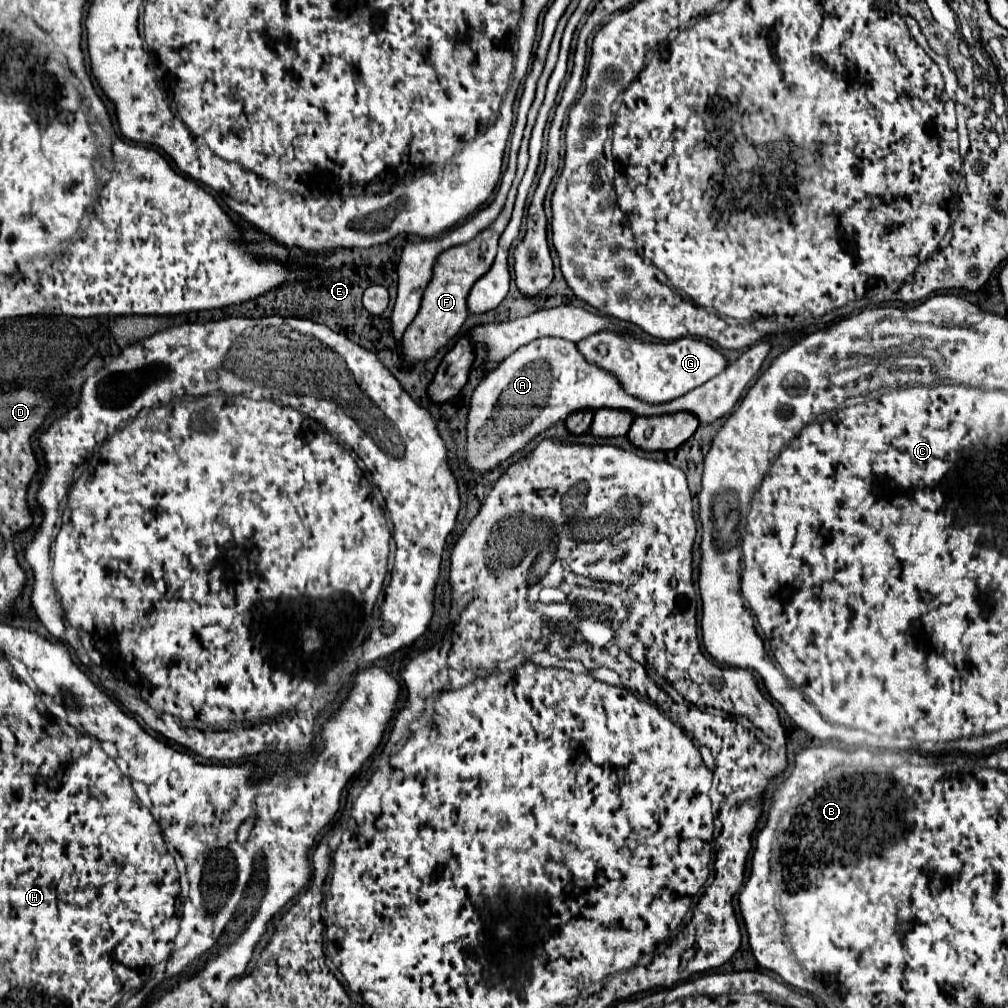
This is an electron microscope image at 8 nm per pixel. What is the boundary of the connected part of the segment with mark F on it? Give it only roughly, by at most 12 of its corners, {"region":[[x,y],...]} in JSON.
{"region":[[527,167],[499,217],[437,257],[421,309],[403,335],[409,365],[433,359],[461,331],[467,295],[495,261]]}

